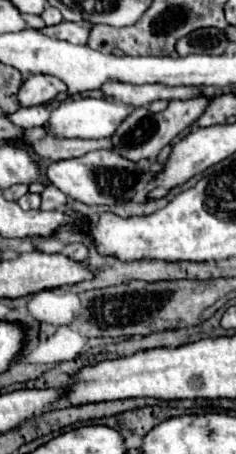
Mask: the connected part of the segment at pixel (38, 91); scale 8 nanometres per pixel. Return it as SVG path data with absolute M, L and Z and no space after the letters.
M33 74L21 84L21 88L17 92L17 102L21 108L41 106L65 90L67 90L67 86L63 86L63 82L59 82L59 78L45 76L45 74Z

